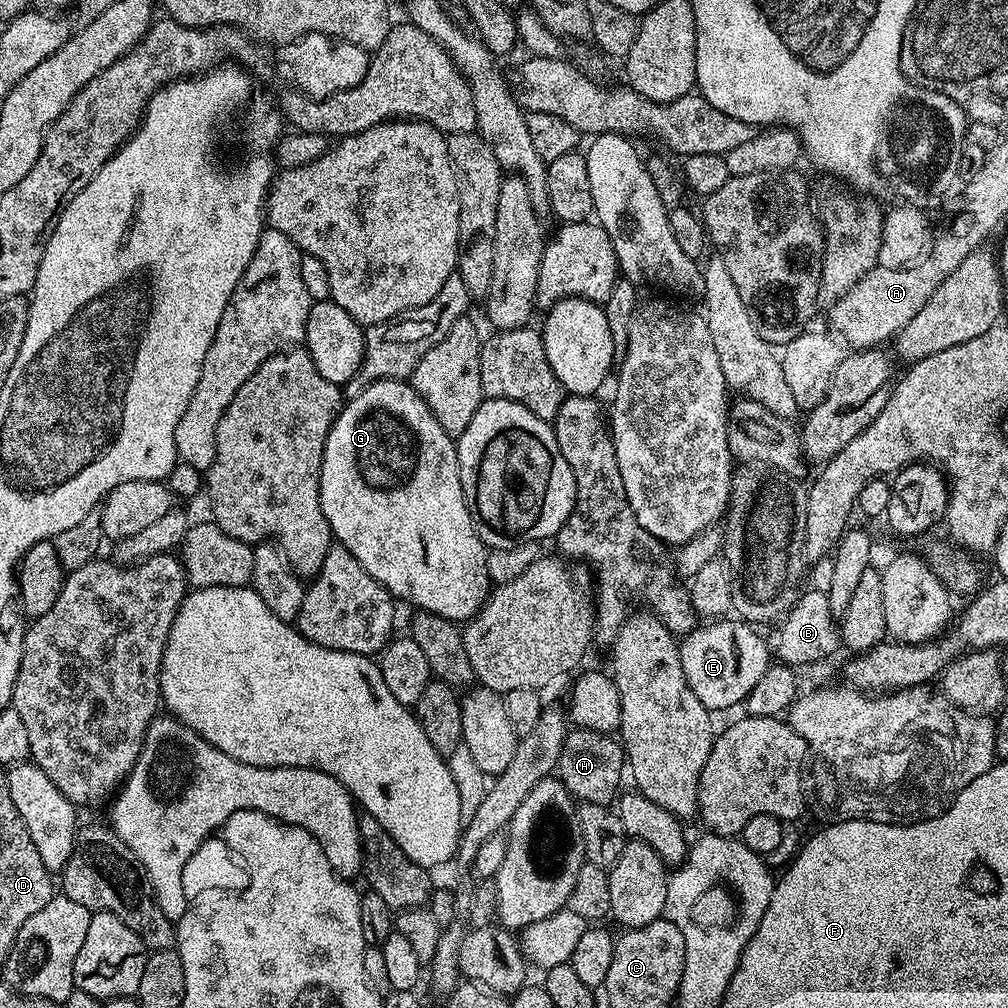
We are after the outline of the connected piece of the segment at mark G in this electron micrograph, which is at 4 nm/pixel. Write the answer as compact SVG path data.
M375 380L341 407L326 438L320 471L320 501L322 514L326 514L326 522L330 522L333 537L343 548L350 550L350 554L358 558L362 570L366 570L366 574L370 574L370 578L377 580L397 601L405 600L406 603L413 604L413 609L432 612L453 622L467 622L480 611L490 591L490 581L486 574L486 558L489 549L480 541L474 522L470 518L470 510L466 506L456 453L456 440L446 430L442 430L442 426L438 426L438 420L434 418L426 402L412 388L411 383L402 380Z

